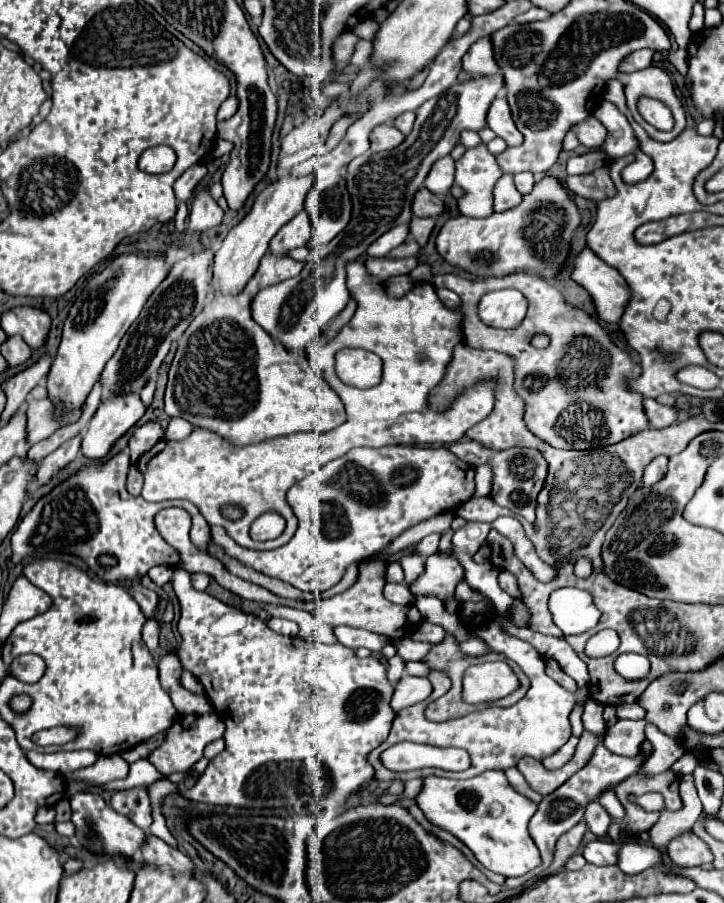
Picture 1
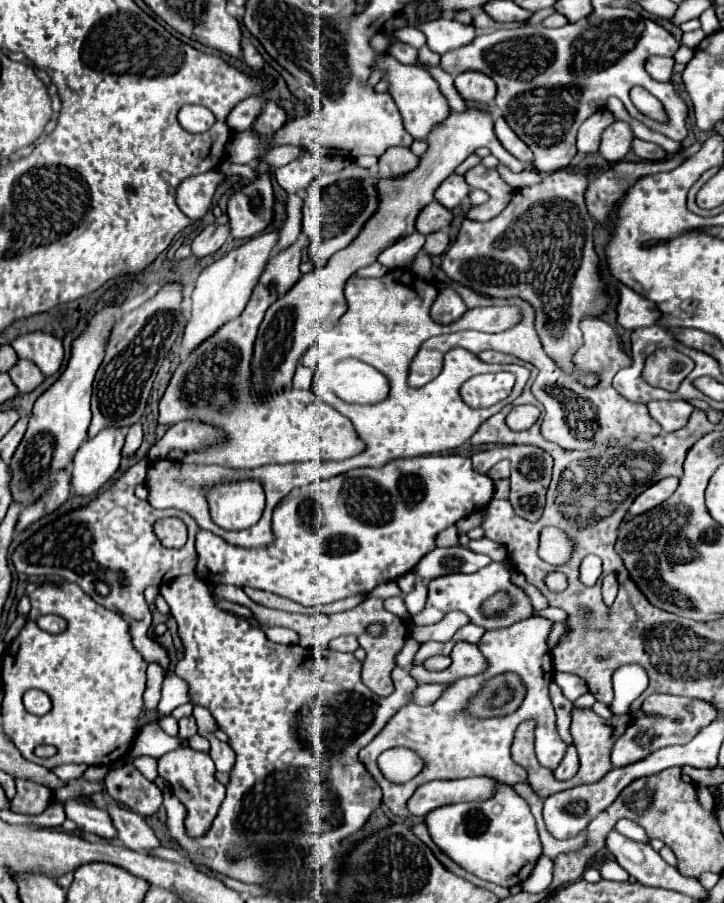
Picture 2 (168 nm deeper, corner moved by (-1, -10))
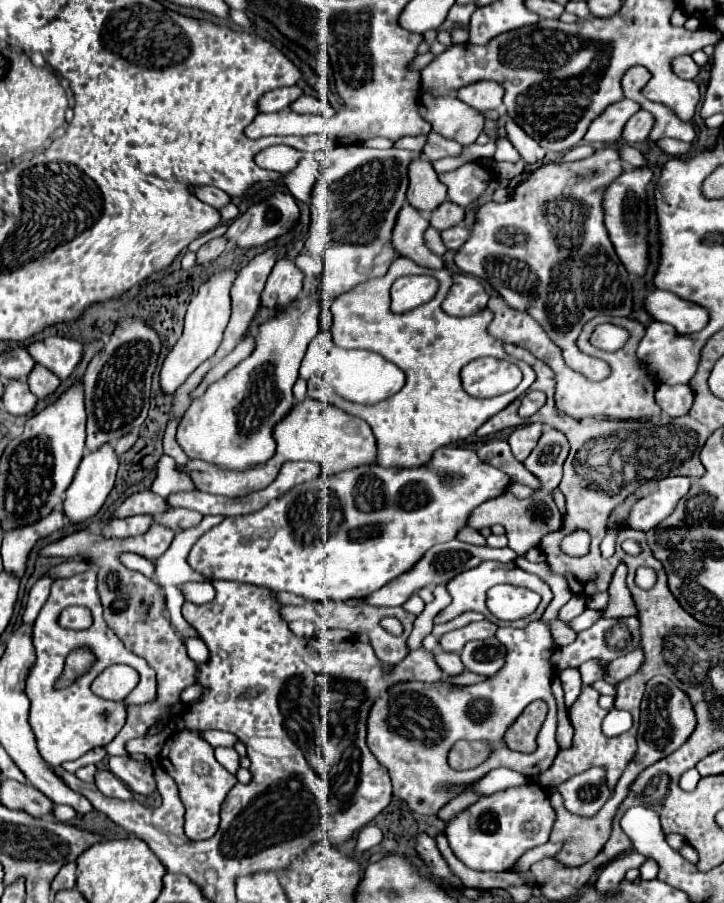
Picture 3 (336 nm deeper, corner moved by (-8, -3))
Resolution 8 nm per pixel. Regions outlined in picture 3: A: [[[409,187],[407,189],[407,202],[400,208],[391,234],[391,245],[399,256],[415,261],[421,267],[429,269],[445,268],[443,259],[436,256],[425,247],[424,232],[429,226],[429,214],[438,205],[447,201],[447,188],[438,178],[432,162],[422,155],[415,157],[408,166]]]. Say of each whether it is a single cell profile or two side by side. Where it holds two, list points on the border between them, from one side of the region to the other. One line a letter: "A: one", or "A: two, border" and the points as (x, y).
A: two, border (407, 202), (418, 208), (427, 217)

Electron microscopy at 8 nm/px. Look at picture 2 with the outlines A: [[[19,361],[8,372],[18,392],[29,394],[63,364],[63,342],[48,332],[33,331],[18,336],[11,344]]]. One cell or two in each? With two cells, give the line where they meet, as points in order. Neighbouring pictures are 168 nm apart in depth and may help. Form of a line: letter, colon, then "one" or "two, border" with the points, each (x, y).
A: two, border (20, 359), (29, 359), (45, 377)

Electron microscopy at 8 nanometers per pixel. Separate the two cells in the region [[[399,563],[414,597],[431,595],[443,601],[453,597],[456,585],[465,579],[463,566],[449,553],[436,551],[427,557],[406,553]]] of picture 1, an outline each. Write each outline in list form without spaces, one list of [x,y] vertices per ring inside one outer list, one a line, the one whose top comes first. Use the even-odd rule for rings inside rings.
[[[436,551],[425,557],[425,567],[418,578],[409,584],[414,597],[431,595],[443,601],[453,597],[456,585],[464,577],[463,566],[453,554]]]
[[[406,553],[399,559],[400,566],[404,569],[405,583],[409,585],[420,575],[425,567],[425,557],[417,553]]]

